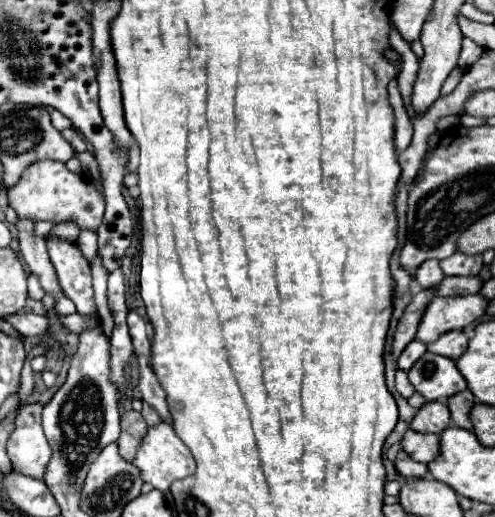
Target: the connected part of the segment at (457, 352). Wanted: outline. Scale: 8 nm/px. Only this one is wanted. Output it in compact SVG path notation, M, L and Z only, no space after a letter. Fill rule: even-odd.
M451 330L441 334L431 346L427 346L431 352L447 356L451 360L457 360L467 350L467 334L463 330Z

